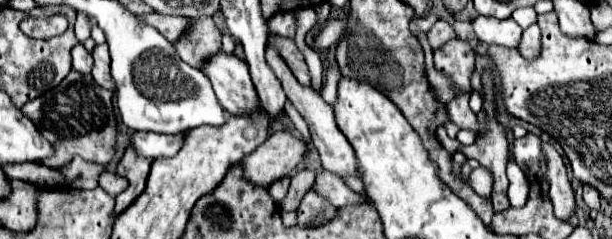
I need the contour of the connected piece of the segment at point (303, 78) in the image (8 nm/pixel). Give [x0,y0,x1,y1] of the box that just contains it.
[268,35,310,85]

